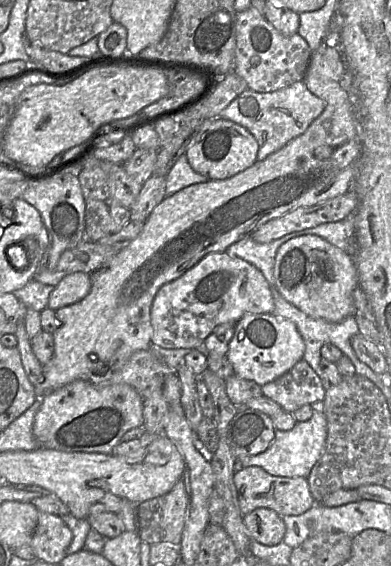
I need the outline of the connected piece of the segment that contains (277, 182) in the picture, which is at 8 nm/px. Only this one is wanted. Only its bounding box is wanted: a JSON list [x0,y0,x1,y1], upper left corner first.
[36,51,362,398]

